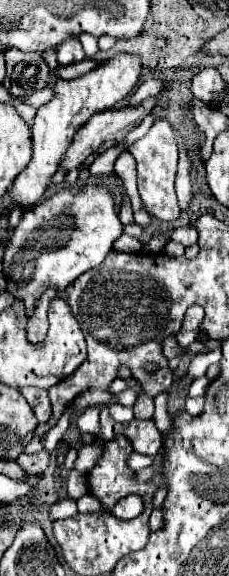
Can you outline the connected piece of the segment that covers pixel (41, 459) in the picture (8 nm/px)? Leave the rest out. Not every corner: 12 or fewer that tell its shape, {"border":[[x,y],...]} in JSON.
{"border":[[46,449],[40,453],[16,459],[28,473],[46,471],[50,453]]}

